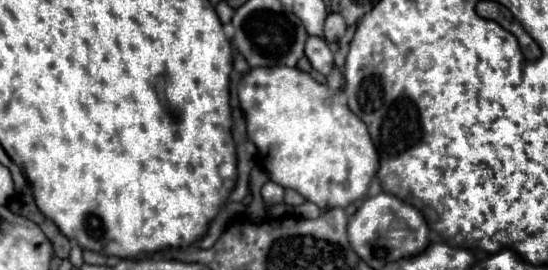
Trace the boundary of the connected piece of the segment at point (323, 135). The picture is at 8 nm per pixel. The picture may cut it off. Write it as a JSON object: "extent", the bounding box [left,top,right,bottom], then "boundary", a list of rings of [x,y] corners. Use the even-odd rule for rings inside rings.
{"extent":[238,67,378,207],"boundary":[[[298,67],[286,69],[250,69],[242,75],[238,85],[238,99],[246,119],[248,139],[256,145],[258,155],[268,171],[268,177],[288,189],[298,191],[306,201],[324,207],[346,207],[368,193],[370,181],[378,171],[378,153],[370,141],[368,129],[354,113],[350,113],[344,99],[326,85],[314,81]]]}

